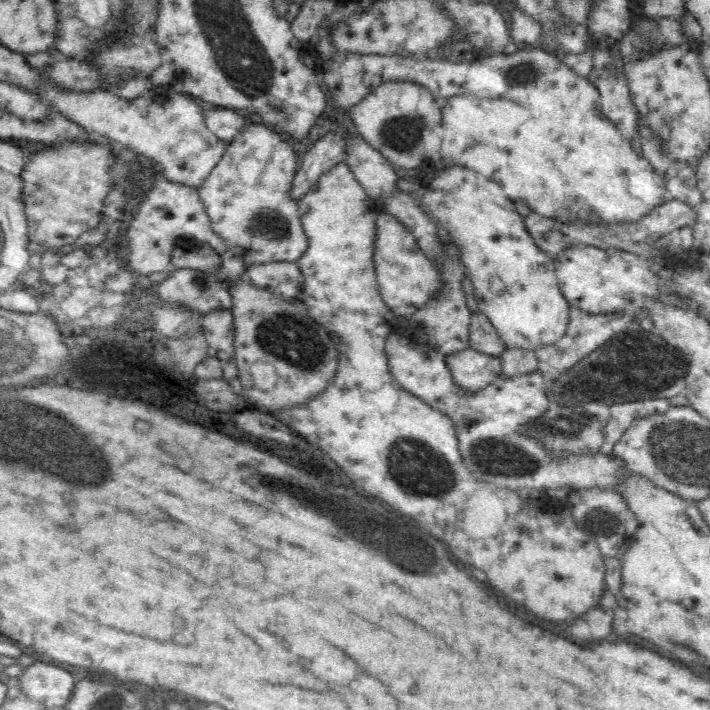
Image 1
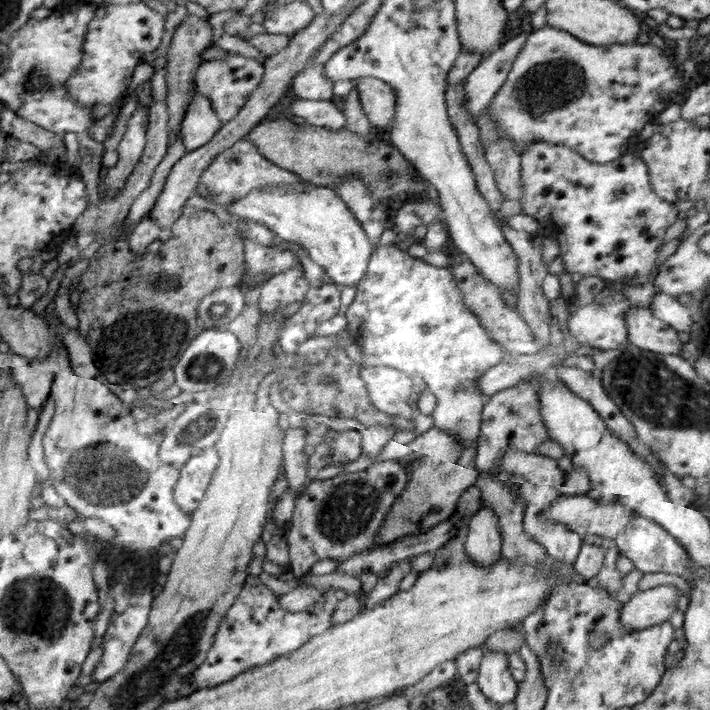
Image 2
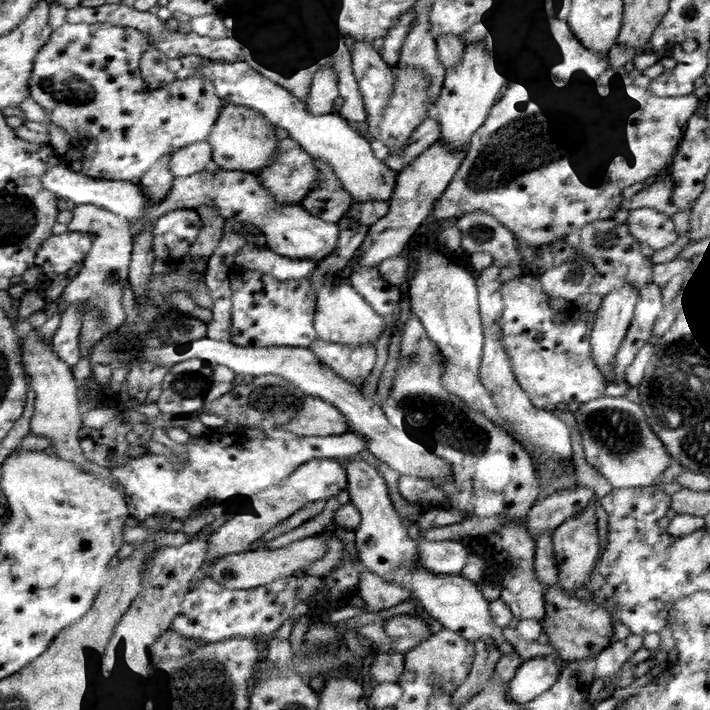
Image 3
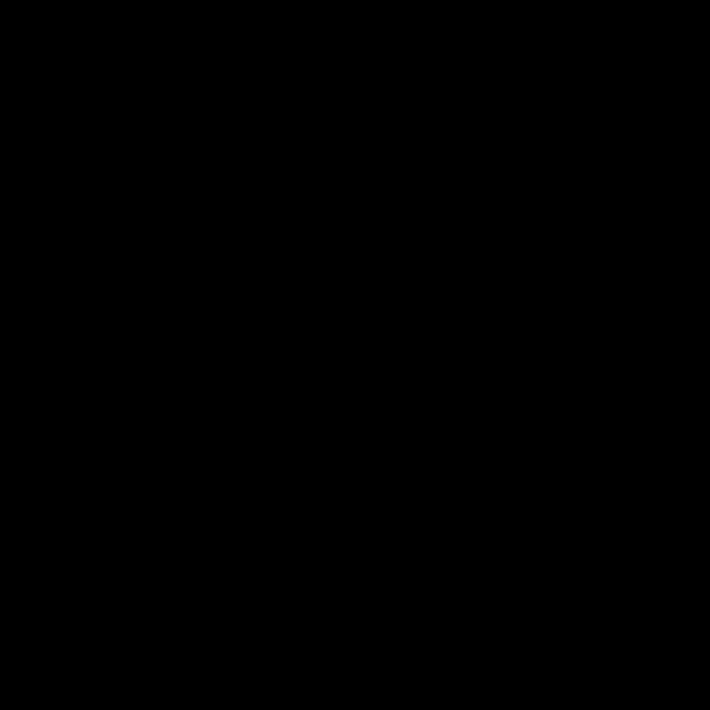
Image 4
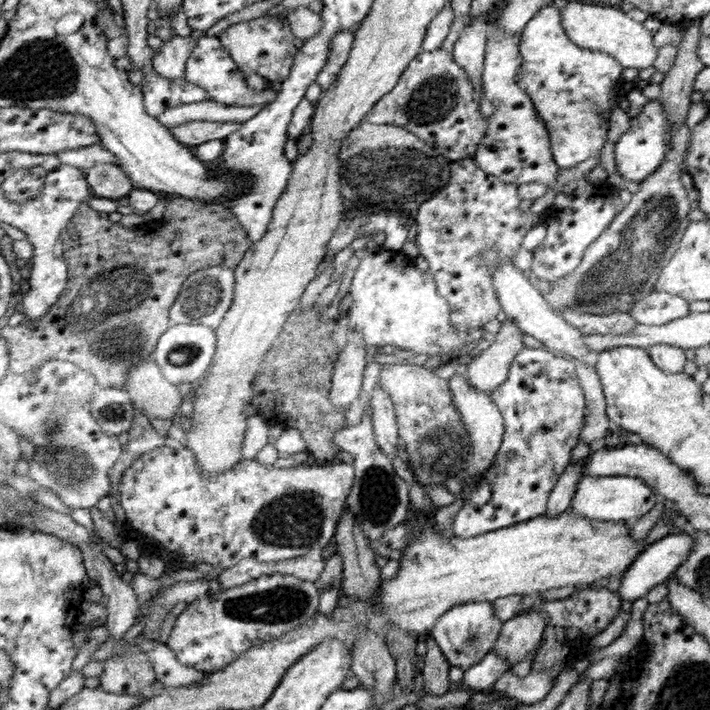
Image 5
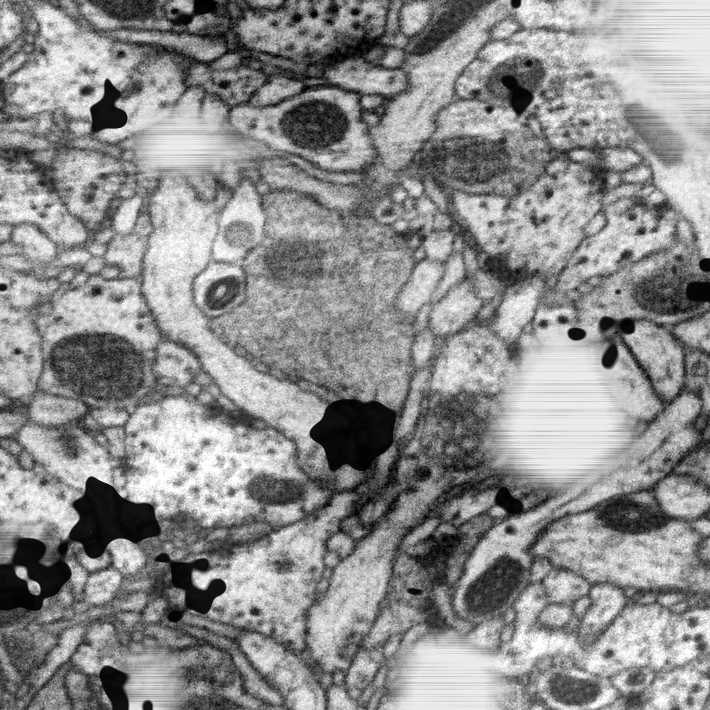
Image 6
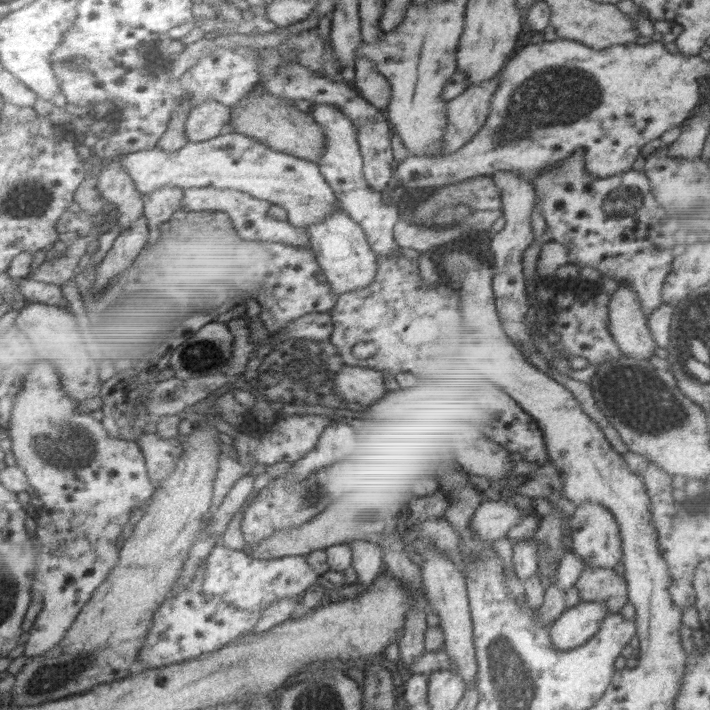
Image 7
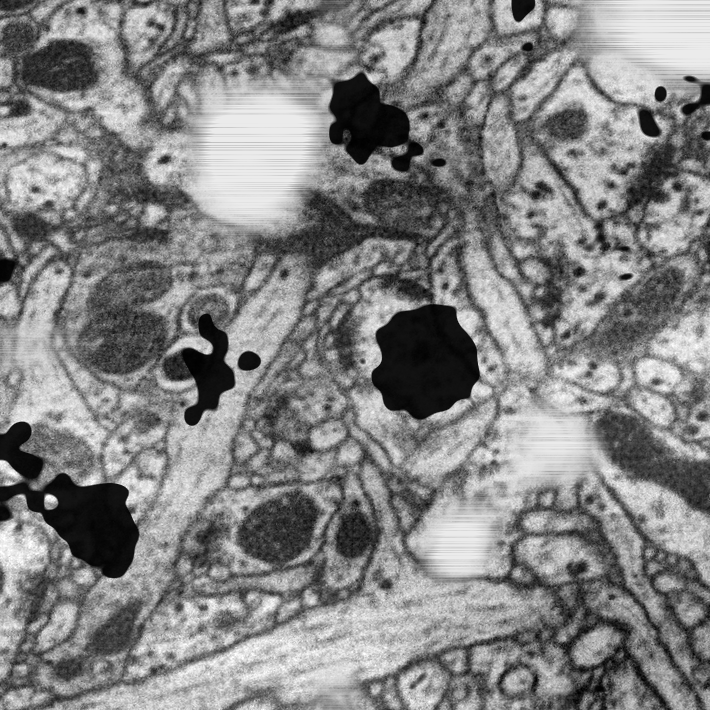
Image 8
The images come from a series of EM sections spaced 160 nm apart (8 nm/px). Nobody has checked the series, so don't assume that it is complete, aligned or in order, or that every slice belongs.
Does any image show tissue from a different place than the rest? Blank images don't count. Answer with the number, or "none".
1

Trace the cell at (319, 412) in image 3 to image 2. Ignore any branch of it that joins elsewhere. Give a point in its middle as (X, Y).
(390, 389)

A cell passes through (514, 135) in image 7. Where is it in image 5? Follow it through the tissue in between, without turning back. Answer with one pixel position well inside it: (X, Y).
(571, 88)

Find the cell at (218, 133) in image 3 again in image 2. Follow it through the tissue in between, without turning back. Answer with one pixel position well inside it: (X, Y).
(323, 157)

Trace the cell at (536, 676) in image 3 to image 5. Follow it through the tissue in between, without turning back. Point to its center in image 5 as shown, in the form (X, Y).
(659, 562)

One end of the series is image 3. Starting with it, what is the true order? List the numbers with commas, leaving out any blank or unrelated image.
3, 7, 2, 8, 5, 6

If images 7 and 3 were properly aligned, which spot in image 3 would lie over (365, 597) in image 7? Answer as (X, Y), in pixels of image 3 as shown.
(339, 628)

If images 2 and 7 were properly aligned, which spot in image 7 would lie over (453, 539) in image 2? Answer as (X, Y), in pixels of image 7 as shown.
(406, 533)

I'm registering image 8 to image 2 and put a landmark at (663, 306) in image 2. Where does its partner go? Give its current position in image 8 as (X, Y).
(651, 362)

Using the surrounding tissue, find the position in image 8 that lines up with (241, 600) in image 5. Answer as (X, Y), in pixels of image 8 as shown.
(207, 611)

